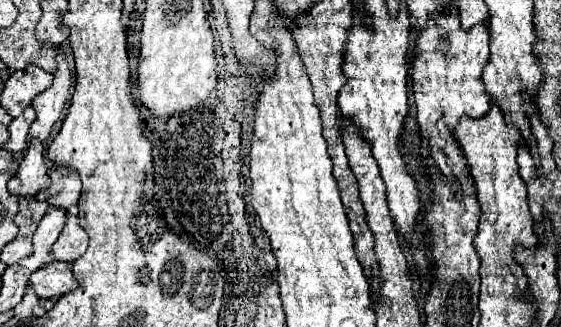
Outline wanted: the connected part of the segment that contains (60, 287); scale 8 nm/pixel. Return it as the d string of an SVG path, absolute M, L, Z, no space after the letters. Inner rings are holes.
M57 260L33 272L29 282L41 300L49 300L49 298L57 300L59 296L77 288L77 280L73 278L71 264L57 262Z

